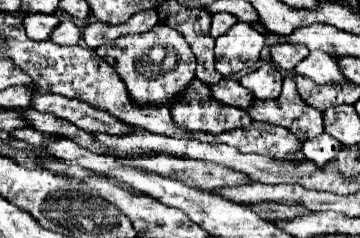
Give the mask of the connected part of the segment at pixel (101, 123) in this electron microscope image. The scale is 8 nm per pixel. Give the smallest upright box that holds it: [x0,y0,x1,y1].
[31,92,127,136]

